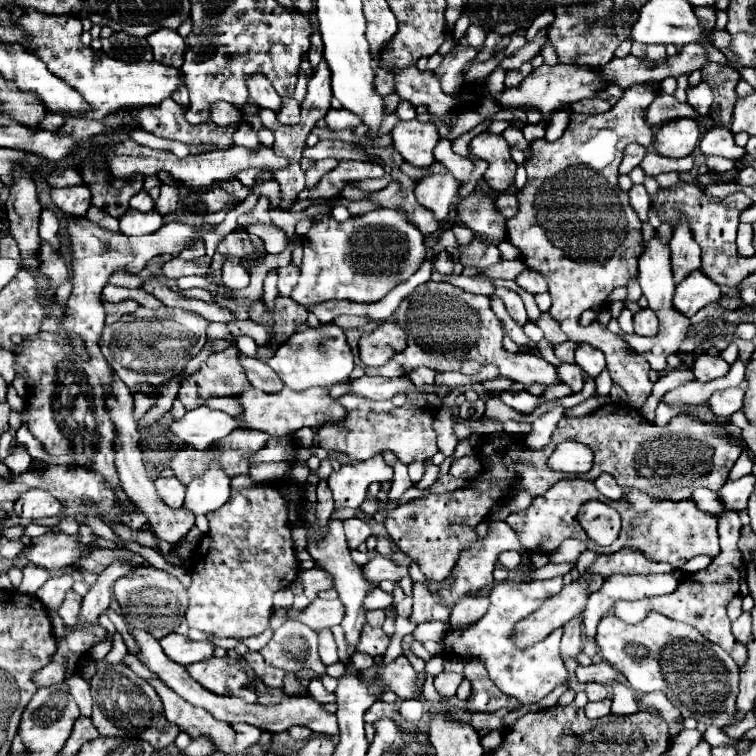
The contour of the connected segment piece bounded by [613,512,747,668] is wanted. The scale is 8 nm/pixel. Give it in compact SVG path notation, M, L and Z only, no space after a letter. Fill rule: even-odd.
M725 512L721 514L719 520L719 532L721 532L721 552L711 560L711 564L705 570L699 570L695 574L683 576L683 580L679 580L677 590L671 594L663 594L663 596L651 596L651 598L643 598L643 600L619 600L613 606L613 614L617 614L619 618L623 618L625 622L637 622L643 620L643 616L649 610L661 612L663 616L671 618L671 620L679 620L679 622L687 622L691 626L695 626L709 642L719 644L723 650L729 652L729 656L735 660L735 664L741 668L747 662L747 648L743 644L739 644L735 640L735 636L731 634L731 622L727 618L727 604L739 594L739 586L741 586L741 566L743 566L743 558L739 552L739 530L741 530L741 518L737 512Z

